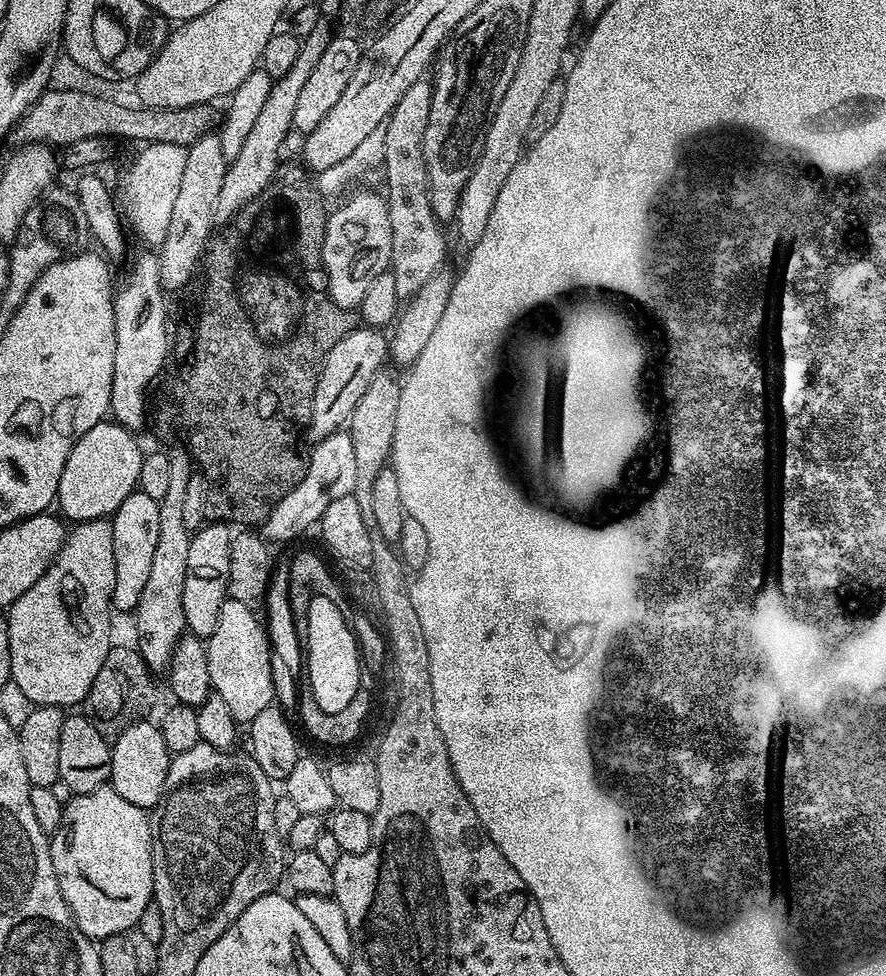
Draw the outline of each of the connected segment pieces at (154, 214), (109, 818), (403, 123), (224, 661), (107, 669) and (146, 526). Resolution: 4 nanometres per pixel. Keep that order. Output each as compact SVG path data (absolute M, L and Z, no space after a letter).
M147 143L143 148L124 178L120 196L131 229L133 226L135 232L148 243L145 245L158 248L169 230L171 211L174 210L175 197L182 182L188 151L173 143Z
M105 786L93 792L82 792L73 795L69 804L64 805L64 817L62 826L57 832L51 833L50 843L52 845L52 861L54 862L54 874L58 878L58 886L62 890L62 898L66 898L66 906L70 906L74 922L82 934L86 934L93 942L101 942L112 935L127 933L139 925L142 918L142 910L146 910L148 904L153 903L152 883L154 882L154 866L152 865L152 820L149 813L143 808L134 806L134 802L126 802L122 794L118 794L111 788Z
M423 78L414 82L402 98L398 98L398 106L389 114L386 120L385 158L382 165L384 184L388 187L386 199L388 202L388 217L392 231L392 263L390 271L394 274L394 282L398 282L398 298L402 302L412 299L413 294L422 287L431 276L441 269L440 262L444 258L444 232L441 221L437 220L430 206L428 179L426 178L426 158L424 157L424 135L430 122L430 106L432 105L432 80Z
M231 598L224 600L222 610L218 610L218 626L214 626L214 634L206 640L206 662L210 670L212 691L224 699L226 707L237 722L250 722L258 718L262 710L273 707L274 704L274 653L268 638L268 629L262 623L261 617L256 615L254 609L242 606L242 602Z
M113 646L110 649L106 654L106 662L102 662L102 670L98 670L98 678L94 678L94 686L90 686L90 694L83 703L87 715L96 721L103 736L115 738L131 724L147 717L144 715L151 710L152 703L156 700L156 688L152 685L152 680L153 673L148 671L135 647Z
M139 490L131 492L110 518L114 530L114 578L116 579L112 607L117 612L135 611L146 581L150 579L150 566L154 563L154 550L158 547L160 501Z

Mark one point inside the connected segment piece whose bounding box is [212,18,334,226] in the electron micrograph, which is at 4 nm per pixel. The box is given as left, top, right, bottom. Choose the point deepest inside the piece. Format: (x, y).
(248, 176)

